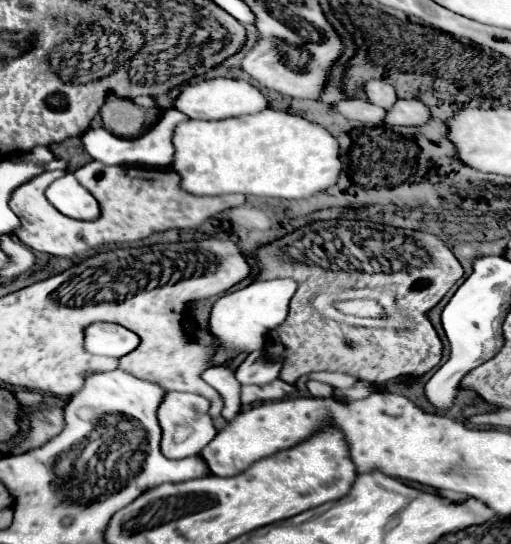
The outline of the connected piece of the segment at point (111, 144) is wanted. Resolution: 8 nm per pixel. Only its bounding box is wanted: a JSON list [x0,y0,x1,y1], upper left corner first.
[80,108,188,167]

